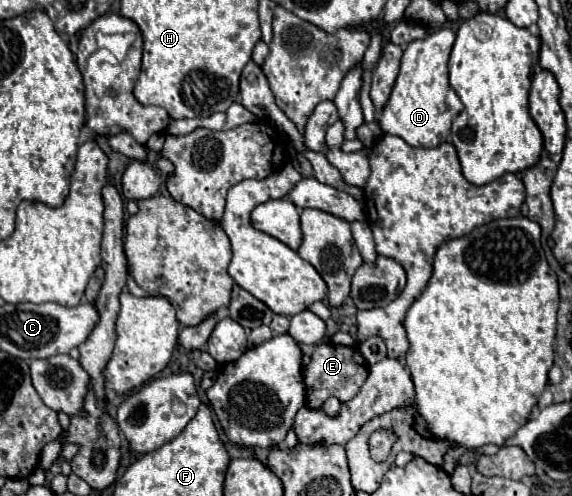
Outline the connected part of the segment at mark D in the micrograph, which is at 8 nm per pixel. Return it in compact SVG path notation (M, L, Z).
M441 27L431 31L425 39L417 39L407 45L403 51L399 77L379 117L379 125L385 133L397 135L413 147L437 147L447 139L451 121L463 111L463 103L455 95L447 77L447 61L453 41L455 33Z

